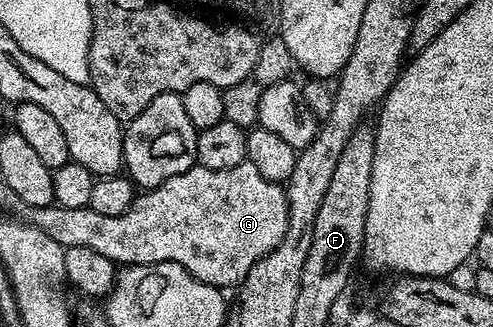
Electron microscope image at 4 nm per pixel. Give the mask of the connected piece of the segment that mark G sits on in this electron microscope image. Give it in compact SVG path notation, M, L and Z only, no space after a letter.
M249 162L233 165L233 169L205 169L196 165L185 173L177 173L177 177L169 177L169 181L144 190L121 217L105 217L92 207L65 209L52 205L32 207L29 211L29 222L49 233L49 237L64 249L97 249L97 253L109 257L116 265L176 263L202 283L220 289L228 289L234 283L235 286L242 284L255 262L264 259L279 244L281 237L285 237L288 221L289 205L284 184L261 177L257 165Z

